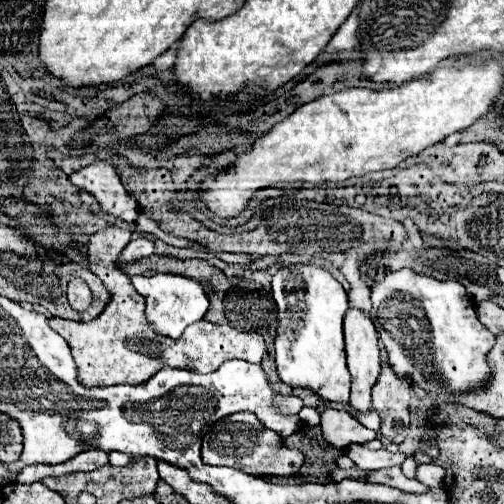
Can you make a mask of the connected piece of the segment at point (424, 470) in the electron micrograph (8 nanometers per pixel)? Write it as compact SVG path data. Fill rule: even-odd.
M435 464L417 466L417 472L415 472L415 478L421 480L425 486L441 486L439 482L443 482L443 476L445 476L445 470Z

